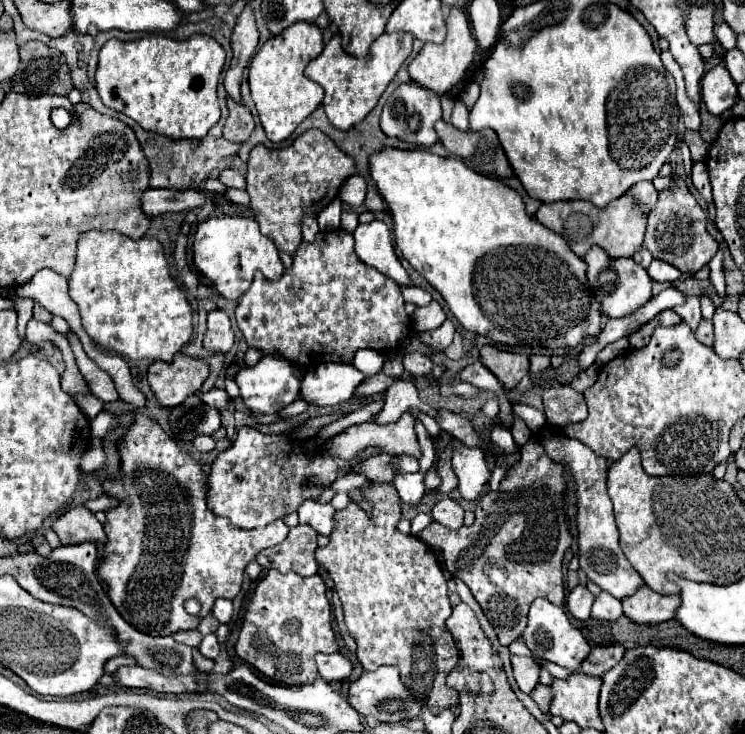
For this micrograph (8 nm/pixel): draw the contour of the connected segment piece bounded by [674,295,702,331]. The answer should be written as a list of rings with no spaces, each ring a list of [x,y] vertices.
[[[690,295],[690,297],[686,299],[686,303],[684,303],[682,307],[674,307],[674,311],[682,317],[684,323],[690,325],[692,331],[696,331],[698,323],[702,321],[702,315],[700,315],[700,299],[698,299],[698,297],[692,297],[692,295]]]

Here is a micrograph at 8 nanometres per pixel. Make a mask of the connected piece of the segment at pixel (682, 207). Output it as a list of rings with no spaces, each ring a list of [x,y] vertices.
[[[676,177],[678,183],[670,191],[662,191],[658,197],[658,205],[648,215],[648,229],[644,247],[654,255],[654,259],[670,261],[682,273],[696,273],[702,265],[706,265],[718,249],[716,239],[706,231],[706,215],[702,207],[696,203],[694,195],[686,187],[686,183]]]

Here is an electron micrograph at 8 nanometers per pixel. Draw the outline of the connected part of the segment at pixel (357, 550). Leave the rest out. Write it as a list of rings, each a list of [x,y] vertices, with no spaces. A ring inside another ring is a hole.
[[[366,481],[366,483],[360,487],[360,491],[362,491],[364,499],[372,505],[372,515],[368,515],[368,513],[366,513],[358,503],[354,503],[354,501],[350,501],[348,507],[336,511],[336,515],[334,515],[334,531],[330,533],[330,543],[328,543],[326,547],[318,547],[318,549],[316,549],[316,561],[318,561],[320,567],[324,567],[324,569],[328,571],[328,575],[332,577],[332,581],[334,581],[334,585],[336,585],[336,593],[340,595],[342,609],[344,609],[344,623],[346,623],[346,627],[348,627],[348,633],[354,637],[354,641],[356,641],[356,645],[358,645],[356,657],[358,657],[360,665],[364,667],[364,671],[374,671],[374,669],[380,667],[380,665],[394,665],[394,667],[398,667],[398,669],[400,669],[400,679],[402,679],[402,683],[406,685],[406,689],[410,691],[410,695],[412,695],[418,703],[426,705],[434,715],[438,715],[438,713],[444,711],[444,709],[458,707],[458,693],[456,693],[454,689],[448,689],[448,685],[446,685],[448,673],[450,673],[450,671],[456,667],[456,663],[458,663],[458,649],[454,647],[454,639],[452,639],[450,631],[448,631],[446,625],[444,625],[444,621],[448,619],[448,615],[450,615],[450,611],[452,611],[452,605],[450,605],[450,599],[448,599],[448,593],[446,593],[446,577],[444,577],[437,557],[434,557],[432,549],[430,549],[426,543],[422,543],[422,541],[420,541],[418,537],[414,537],[414,535],[404,535],[404,533],[400,533],[400,531],[392,525],[392,515],[402,515],[400,497],[398,497],[398,491],[396,491],[394,483],[390,483],[390,481],[388,481],[388,483]]]

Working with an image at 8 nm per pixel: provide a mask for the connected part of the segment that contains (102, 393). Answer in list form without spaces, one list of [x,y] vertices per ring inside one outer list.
[[[70,331],[70,333],[66,335],[66,339],[68,339],[68,343],[70,343],[70,347],[72,347],[72,353],[74,353],[74,357],[76,357],[76,365],[78,365],[78,369],[80,369],[82,377],[88,381],[92,393],[94,393],[98,399],[102,399],[102,401],[116,401],[116,399],[118,399],[118,391],[116,391],[110,375],[106,375],[106,371],[102,371],[102,369],[84,353],[78,335],[76,335],[74,331]]]

